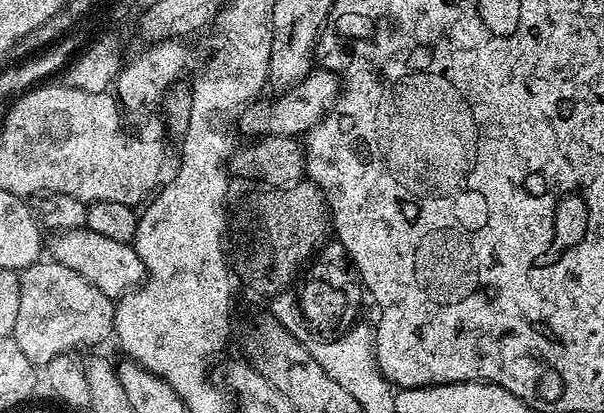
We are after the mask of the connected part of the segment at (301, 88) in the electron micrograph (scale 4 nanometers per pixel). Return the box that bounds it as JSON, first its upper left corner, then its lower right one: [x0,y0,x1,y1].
[236,66,340,138]

